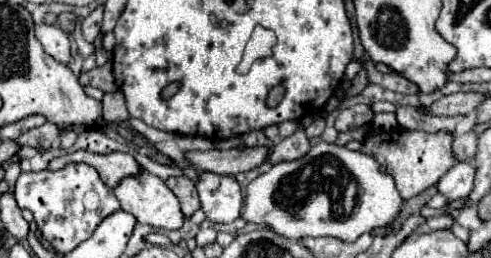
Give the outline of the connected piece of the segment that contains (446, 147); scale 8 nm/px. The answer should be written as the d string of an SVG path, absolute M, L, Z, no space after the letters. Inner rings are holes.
M396 129L392 133L372 133L362 143L360 151L378 159L378 163L394 177L402 199L410 199L422 193L424 189L436 185L438 179L456 163L452 155L452 135L444 131L434 135L426 135L424 131L406 131L406 129Z

